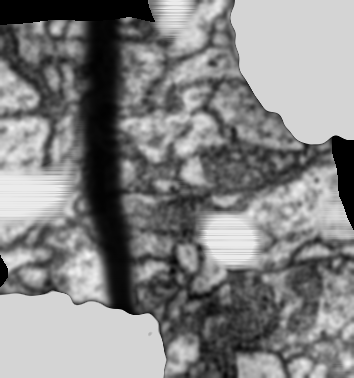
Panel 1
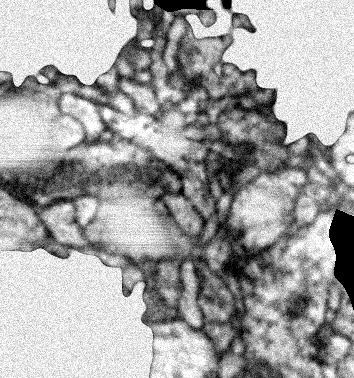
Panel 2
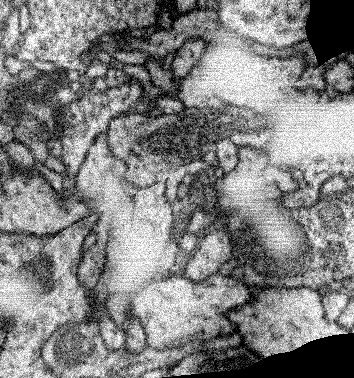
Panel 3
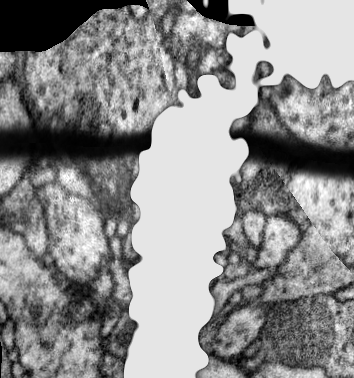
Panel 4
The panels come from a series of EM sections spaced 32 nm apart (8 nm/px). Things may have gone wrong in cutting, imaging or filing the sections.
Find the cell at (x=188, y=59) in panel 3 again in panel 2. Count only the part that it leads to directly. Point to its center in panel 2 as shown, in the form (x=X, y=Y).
(x=74, y=105)

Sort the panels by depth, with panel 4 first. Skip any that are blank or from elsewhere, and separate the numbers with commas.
4, 2, 1, 3

